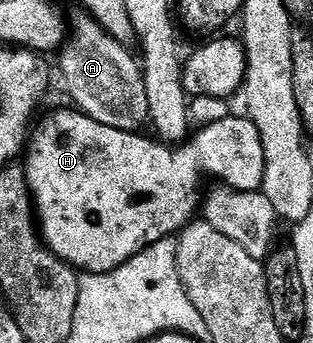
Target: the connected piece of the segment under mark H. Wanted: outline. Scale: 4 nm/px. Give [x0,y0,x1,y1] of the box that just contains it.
[23,110,265,275]

